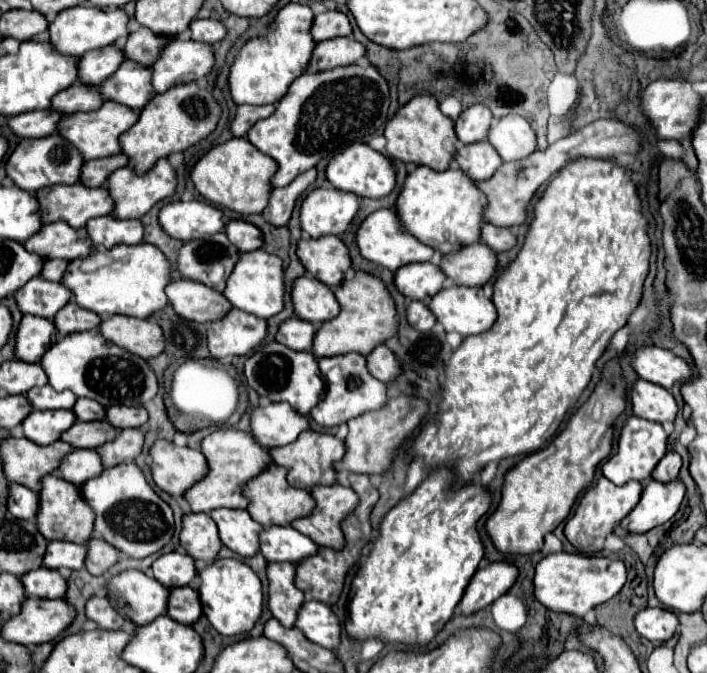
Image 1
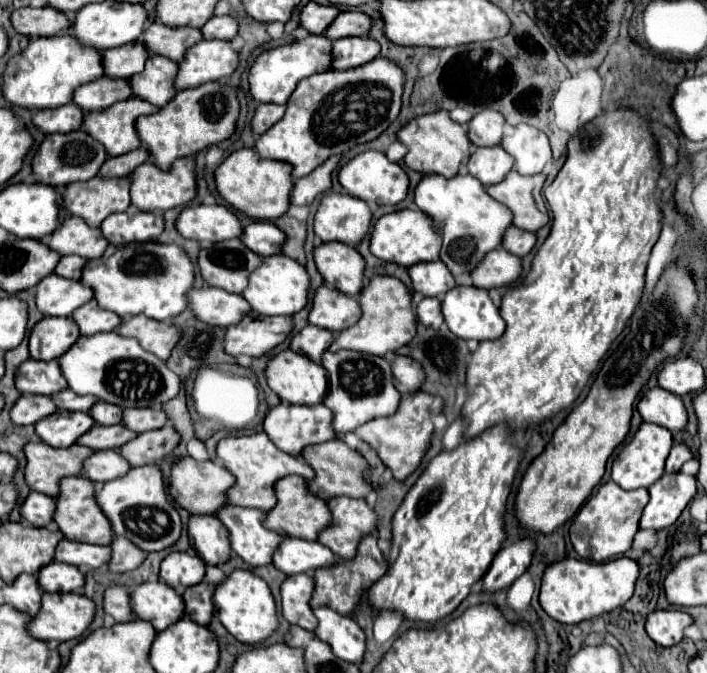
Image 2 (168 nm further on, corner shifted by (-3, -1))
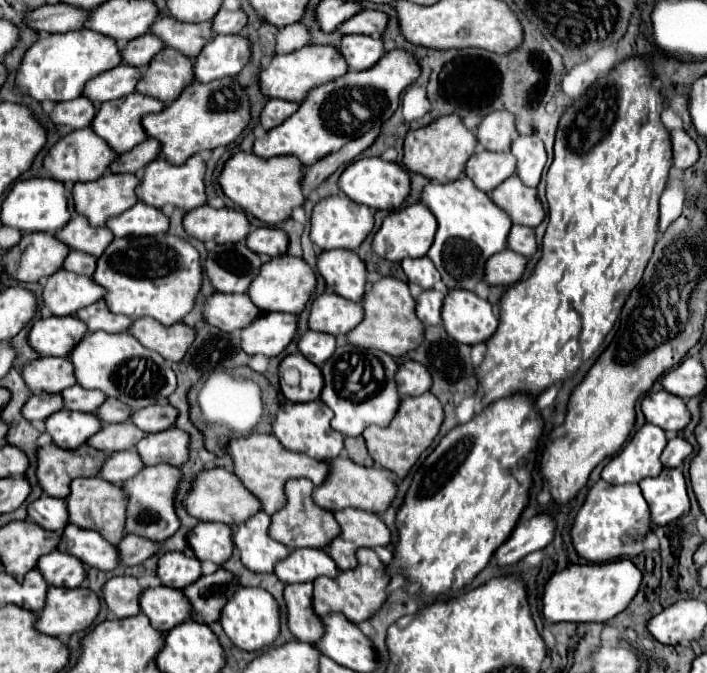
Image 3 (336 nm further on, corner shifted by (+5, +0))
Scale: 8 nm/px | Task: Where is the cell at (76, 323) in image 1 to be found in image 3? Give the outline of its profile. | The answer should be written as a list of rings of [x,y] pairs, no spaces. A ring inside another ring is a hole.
[[[99,300],[83,310],[77,312],[77,318],[81,318],[89,332],[97,332],[97,330],[105,330],[105,332],[125,332],[133,320],[123,316],[123,314],[113,314],[111,310],[107,310],[105,300]]]

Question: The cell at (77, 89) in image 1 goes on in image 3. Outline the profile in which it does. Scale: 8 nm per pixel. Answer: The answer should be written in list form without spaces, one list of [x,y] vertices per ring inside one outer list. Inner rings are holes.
[[[119,64],[117,68],[107,70],[105,74],[99,74],[97,78],[89,80],[85,86],[85,96],[97,104],[107,100],[117,100],[135,92],[139,80],[141,80],[139,68],[129,64]]]

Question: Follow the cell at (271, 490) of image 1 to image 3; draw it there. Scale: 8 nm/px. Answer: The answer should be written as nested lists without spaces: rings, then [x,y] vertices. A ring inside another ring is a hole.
[[[297,478],[297,480],[289,480],[285,486],[285,496],[287,496],[287,504],[283,510],[275,512],[271,516],[271,526],[269,526],[269,534],[271,538],[275,538],[277,542],[283,542],[285,546],[291,546],[291,550],[295,548],[327,548],[339,534],[341,528],[333,516],[333,512],[319,508],[313,498],[313,482],[309,478]]]

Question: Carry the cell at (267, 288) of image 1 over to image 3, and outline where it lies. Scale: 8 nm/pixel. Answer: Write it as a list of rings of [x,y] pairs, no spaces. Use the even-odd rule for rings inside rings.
[[[283,254],[283,256],[275,256],[275,258],[265,260],[263,270],[259,272],[259,278],[255,278],[255,282],[251,282],[251,290],[247,294],[253,300],[253,304],[257,308],[261,308],[263,312],[275,310],[275,312],[301,314],[305,304],[309,302],[311,294],[315,292],[315,284],[317,284],[315,274],[303,258]]]

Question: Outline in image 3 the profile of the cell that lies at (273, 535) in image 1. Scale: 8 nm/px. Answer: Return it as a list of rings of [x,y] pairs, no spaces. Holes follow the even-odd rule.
[[[297,548],[285,558],[285,562],[279,562],[279,566],[275,566],[275,574],[285,584],[299,584],[313,582],[319,576],[335,578],[339,574],[339,568],[325,550]]]

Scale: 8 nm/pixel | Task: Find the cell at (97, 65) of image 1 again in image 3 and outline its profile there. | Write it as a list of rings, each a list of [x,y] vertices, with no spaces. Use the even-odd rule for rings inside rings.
[[[145,34],[143,38],[135,38],[127,42],[127,46],[121,50],[123,62],[129,66],[147,66],[159,52],[163,50],[163,42],[151,34]]]

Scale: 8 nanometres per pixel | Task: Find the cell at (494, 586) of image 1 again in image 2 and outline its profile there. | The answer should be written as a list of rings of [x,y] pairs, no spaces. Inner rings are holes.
[[[523,539],[523,541],[517,541],[509,547],[501,549],[495,555],[489,571],[481,579],[481,583],[483,583],[481,591],[495,593],[495,591],[511,587],[513,581],[527,571],[533,551],[535,551],[535,543],[531,539]]]

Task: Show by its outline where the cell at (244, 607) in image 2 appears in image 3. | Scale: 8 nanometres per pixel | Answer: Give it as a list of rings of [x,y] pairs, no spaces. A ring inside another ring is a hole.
[[[241,588],[241,590],[237,590],[235,598],[231,598],[231,602],[227,602],[227,606],[223,608],[219,622],[225,630],[225,634],[231,638],[231,642],[237,648],[247,650],[247,652],[257,652],[257,650],[263,650],[265,646],[271,646],[281,632],[279,604],[263,588]]]

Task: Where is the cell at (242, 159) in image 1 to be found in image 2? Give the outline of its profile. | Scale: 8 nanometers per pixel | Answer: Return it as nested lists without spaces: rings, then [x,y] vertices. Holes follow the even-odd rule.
[[[239,149],[231,153],[217,169],[215,169],[215,185],[219,195],[237,211],[245,213],[253,219],[273,221],[281,217],[289,209],[289,193],[291,193],[291,165],[283,161],[263,159],[255,149]]]

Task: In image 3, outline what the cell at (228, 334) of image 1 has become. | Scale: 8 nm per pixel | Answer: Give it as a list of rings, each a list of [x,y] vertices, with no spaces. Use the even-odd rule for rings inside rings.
[[[263,312],[249,328],[241,330],[241,346],[247,354],[279,356],[297,332],[297,314]]]

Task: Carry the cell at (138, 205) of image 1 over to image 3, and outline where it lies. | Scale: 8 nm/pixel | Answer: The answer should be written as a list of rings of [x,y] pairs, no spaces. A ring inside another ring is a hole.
[[[199,154],[191,156],[183,166],[169,164],[165,158],[159,156],[143,170],[141,184],[137,186],[137,196],[139,196],[141,202],[145,202],[149,206],[155,206],[155,208],[163,208],[165,204],[171,204],[175,208],[181,208],[181,210],[189,212],[189,210],[199,208],[207,202],[203,178],[205,178],[205,162]]]

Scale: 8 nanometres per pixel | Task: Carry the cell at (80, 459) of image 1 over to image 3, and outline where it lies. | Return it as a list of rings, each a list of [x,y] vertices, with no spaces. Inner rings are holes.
[[[129,450],[129,452],[115,452],[111,454],[103,468],[101,468],[101,476],[107,480],[107,482],[113,482],[113,484],[123,484],[125,480],[133,478],[141,468],[143,468],[143,460],[141,456],[137,454],[137,450]]]

